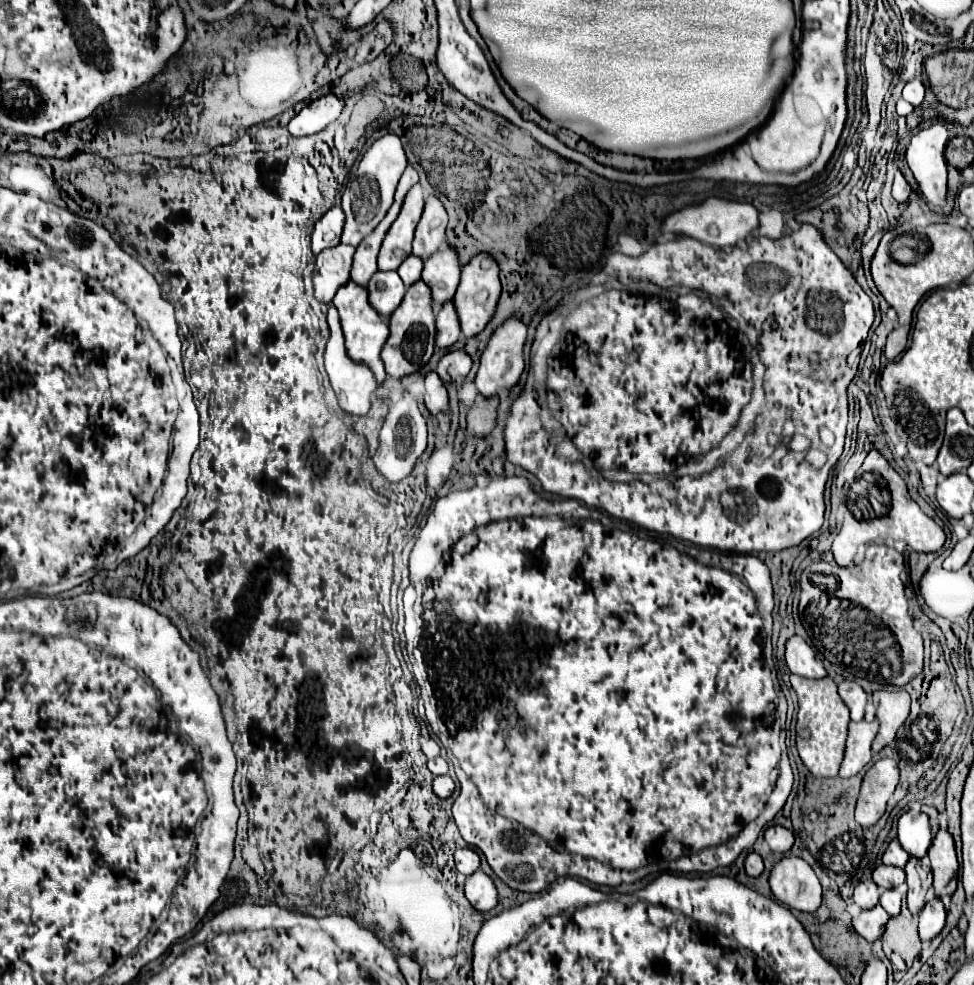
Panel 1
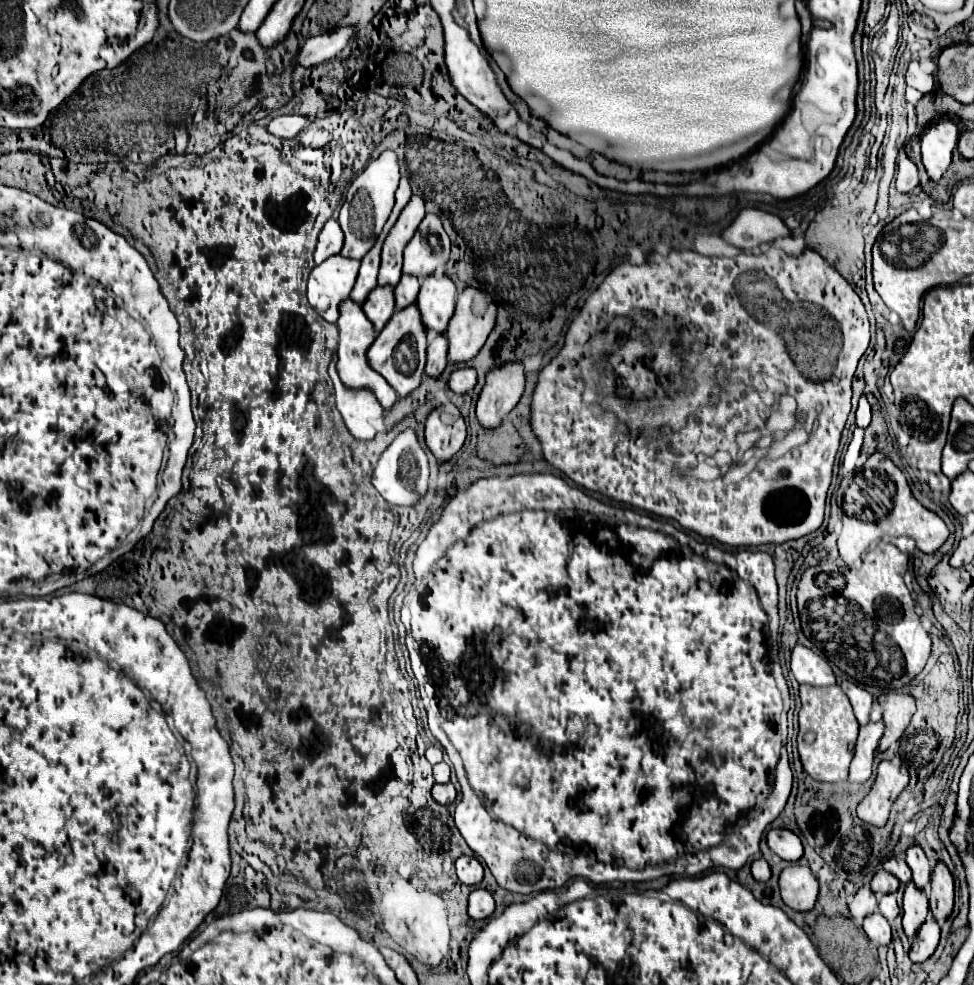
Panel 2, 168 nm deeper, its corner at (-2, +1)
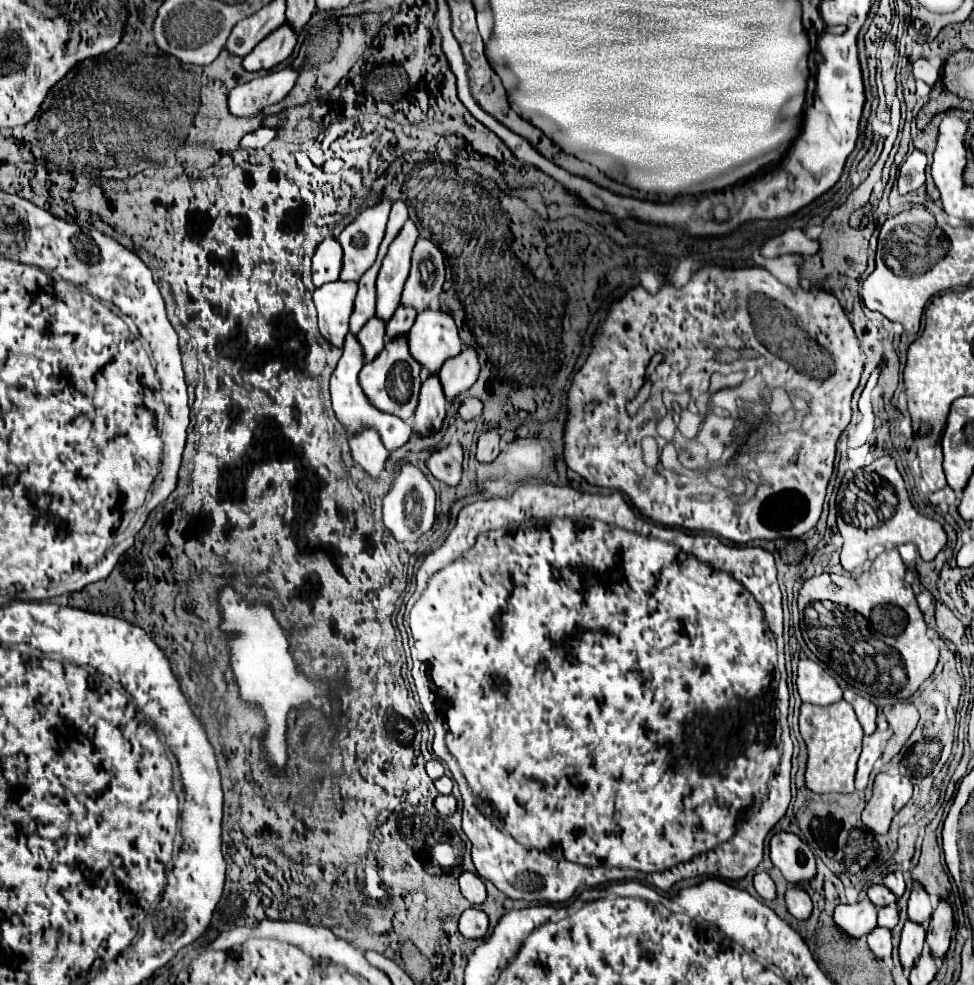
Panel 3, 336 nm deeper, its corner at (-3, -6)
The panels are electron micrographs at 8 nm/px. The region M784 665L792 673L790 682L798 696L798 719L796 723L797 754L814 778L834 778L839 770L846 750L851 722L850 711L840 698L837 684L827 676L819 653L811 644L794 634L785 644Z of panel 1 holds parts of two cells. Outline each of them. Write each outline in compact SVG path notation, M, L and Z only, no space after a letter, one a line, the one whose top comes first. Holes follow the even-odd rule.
M794 634L785 644L784 665L793 675L807 679L822 679L827 677L824 663L819 653L811 644Z
M798 675L789 678L793 691L798 696L798 719L796 723L797 754L814 778L834 778L839 770L846 750L851 722L850 711L840 698L837 684L830 676L822 679L807 679Z

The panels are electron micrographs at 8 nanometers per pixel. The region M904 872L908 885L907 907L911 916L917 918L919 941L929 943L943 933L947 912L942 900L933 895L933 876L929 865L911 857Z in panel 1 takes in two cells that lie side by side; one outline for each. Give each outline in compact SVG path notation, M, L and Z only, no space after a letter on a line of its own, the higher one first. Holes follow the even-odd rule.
M911 857L904 872L905 882L908 885L907 907L911 916L917 918L922 908L926 906L927 893L932 891L933 876L931 876L931 868L926 863Z
M932 891L926 896L926 906L917 916L917 929L921 943L934 941L938 935L943 933L946 927L946 914L942 900L936 898Z

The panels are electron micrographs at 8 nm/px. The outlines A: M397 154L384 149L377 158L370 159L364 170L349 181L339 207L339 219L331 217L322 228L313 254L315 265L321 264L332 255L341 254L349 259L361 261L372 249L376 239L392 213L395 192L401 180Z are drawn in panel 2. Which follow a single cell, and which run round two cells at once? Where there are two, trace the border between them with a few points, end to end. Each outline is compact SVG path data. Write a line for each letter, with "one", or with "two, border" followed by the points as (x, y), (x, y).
A: two, border (339, 219), (338, 222), (342, 232), (342, 246), (339, 253)

